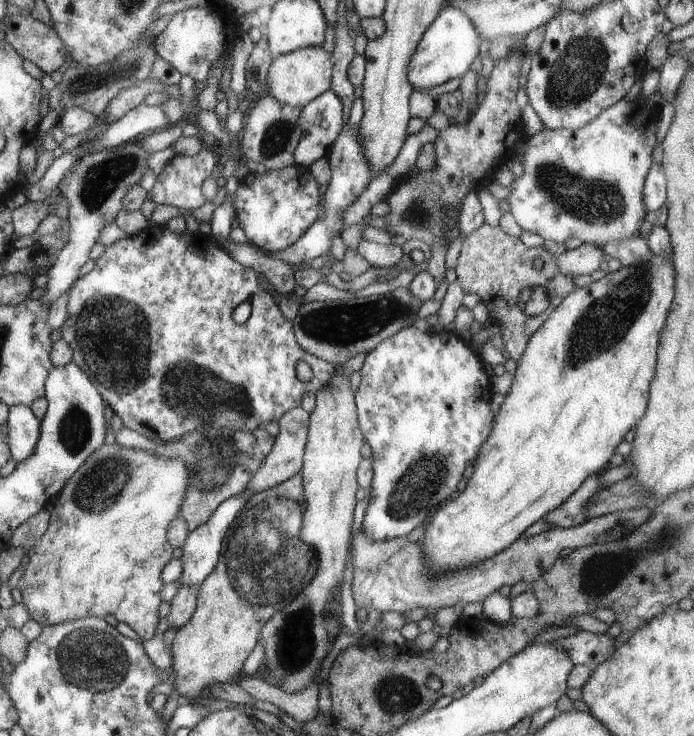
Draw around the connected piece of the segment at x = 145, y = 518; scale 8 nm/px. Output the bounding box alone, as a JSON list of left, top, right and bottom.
[18,442,191,640]

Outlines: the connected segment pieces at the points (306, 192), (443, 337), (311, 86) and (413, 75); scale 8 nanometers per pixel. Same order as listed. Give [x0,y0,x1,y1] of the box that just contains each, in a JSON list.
[[234,165,320,253],[356,327,495,542],[268,46,334,110],[408,3,481,93]]

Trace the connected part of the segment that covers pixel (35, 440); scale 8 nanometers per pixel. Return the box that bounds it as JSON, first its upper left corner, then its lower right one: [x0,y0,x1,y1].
[10,404,43,464]

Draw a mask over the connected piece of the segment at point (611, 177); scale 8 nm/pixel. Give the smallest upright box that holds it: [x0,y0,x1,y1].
[507,88,660,247]

